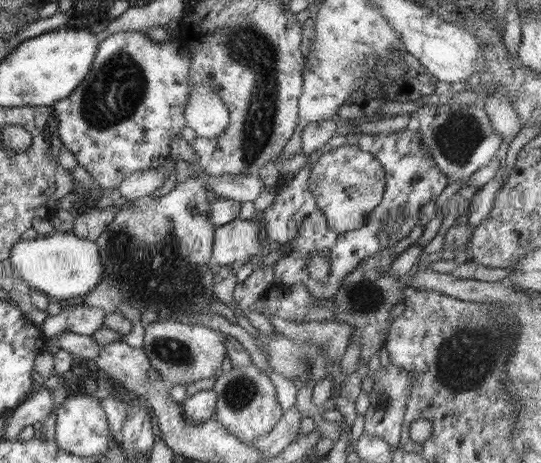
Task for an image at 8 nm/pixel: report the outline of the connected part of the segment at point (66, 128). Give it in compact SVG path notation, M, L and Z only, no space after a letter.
M121 31L113 33L98 44L98 49L92 64L90 73L82 80L82 83L67 97L57 101L53 106L53 125L58 131L62 145L69 152L75 154L78 161L78 167L84 168L98 185L104 189L117 189L117 187L131 173L161 167L161 165L169 158L171 150L171 141L181 135L181 131L187 126L185 120L185 109L189 100L189 69L190 54L183 45L178 41L172 42L155 42L148 34L144 32Z

